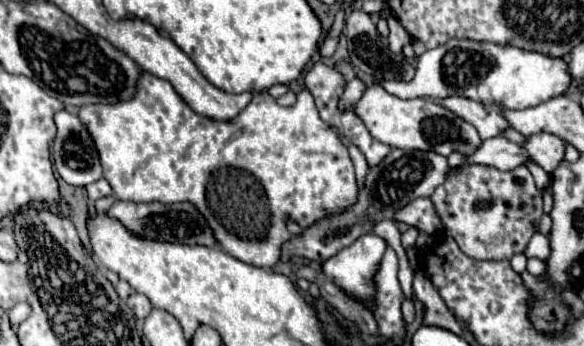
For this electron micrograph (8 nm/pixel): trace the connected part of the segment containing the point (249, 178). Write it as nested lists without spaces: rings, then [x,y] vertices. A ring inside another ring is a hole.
[[[143,71],[139,91],[131,103],[81,107],[79,119],[87,123],[87,129],[95,139],[103,177],[109,181],[119,201],[189,201],[205,217],[221,249],[255,267],[273,269],[279,263],[283,245],[291,241],[291,233],[287,231],[289,219],[307,229],[325,217],[351,209],[357,203],[359,189],[353,181],[355,169],[347,145],[327,123],[323,123],[313,95],[307,89],[297,95],[297,103],[291,107],[277,105],[269,93],[253,93],[251,103],[237,119],[221,123],[197,115],[181,101],[171,83]]]

